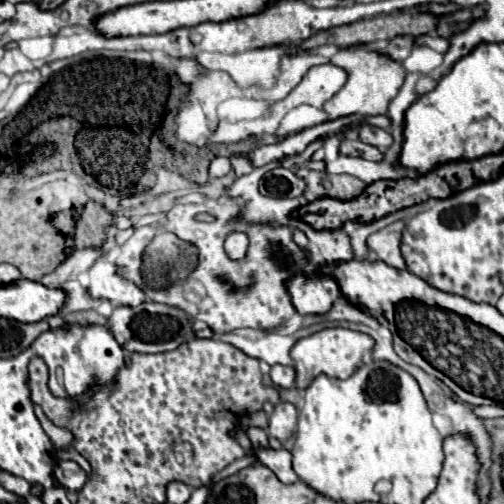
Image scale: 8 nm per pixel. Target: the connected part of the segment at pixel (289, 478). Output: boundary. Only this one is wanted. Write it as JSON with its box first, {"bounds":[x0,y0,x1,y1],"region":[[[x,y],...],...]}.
{"bounds":[252,448,298,484],"region":[[[254,448],[252,452],[260,458],[260,462],[264,466],[268,466],[280,478],[280,482],[292,484],[298,480],[296,472],[292,470],[292,454],[288,450],[284,450],[284,448],[282,450],[272,450],[272,448],[258,450],[258,448]]]}

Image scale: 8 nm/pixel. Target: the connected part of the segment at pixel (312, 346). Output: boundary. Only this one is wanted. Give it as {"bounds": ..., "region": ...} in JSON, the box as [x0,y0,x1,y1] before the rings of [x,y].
{"bounds":[290,328,374,388],"region":[[[326,328],[308,338],[302,338],[300,342],[296,342],[296,346],[290,352],[296,370],[296,382],[294,382],[296,388],[308,388],[318,374],[326,374],[342,380],[352,376],[354,370],[362,366],[362,354],[368,354],[372,350],[372,344],[374,342],[370,336],[348,328]]]}

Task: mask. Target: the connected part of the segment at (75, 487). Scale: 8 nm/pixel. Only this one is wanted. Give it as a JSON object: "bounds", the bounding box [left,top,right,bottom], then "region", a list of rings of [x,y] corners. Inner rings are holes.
{"bounds":[54,460,84,492],"region":[[[58,460],[54,468],[54,482],[66,492],[78,492],[84,486],[84,470],[74,460]]]}

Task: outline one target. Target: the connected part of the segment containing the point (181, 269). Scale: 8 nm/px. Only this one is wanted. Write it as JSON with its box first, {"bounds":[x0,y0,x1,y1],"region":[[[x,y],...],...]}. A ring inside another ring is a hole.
{"bounds":[116,200,308,332],"region":[[[234,200],[220,202],[214,210],[190,204],[188,226],[180,226],[184,232],[176,236],[164,226],[136,228],[116,260],[118,266],[122,266],[120,274],[136,282],[150,302],[180,308],[206,322],[216,332],[228,332],[234,328],[276,328],[296,314],[286,288],[292,270],[286,268],[284,262],[276,262],[276,256],[280,256],[280,252],[294,252],[294,274],[308,264],[308,256],[298,244],[294,244],[290,228],[230,222],[238,212],[242,212],[242,206]],[[196,214],[210,214],[214,216],[214,222],[200,222],[196,220]],[[230,232],[244,232],[250,240],[246,256],[238,262],[230,260],[224,250],[224,240]]]}

